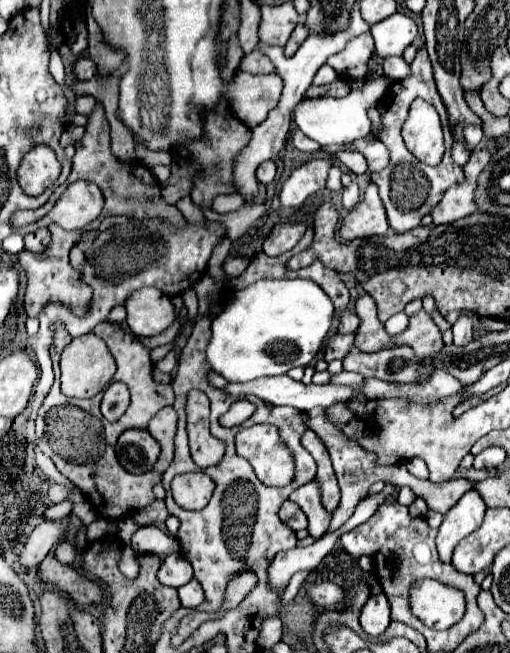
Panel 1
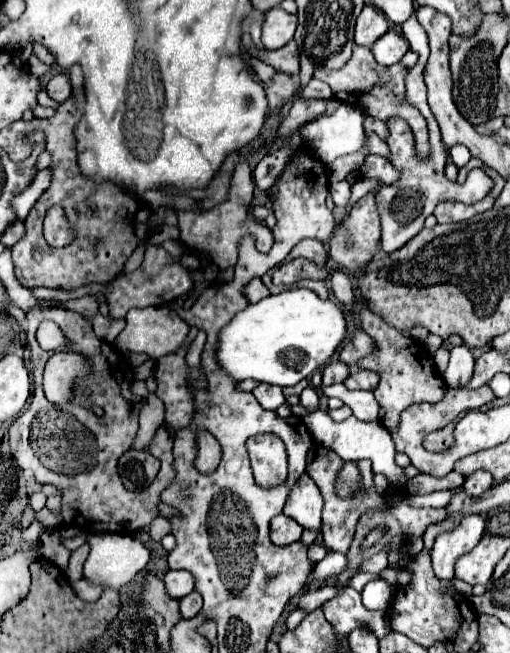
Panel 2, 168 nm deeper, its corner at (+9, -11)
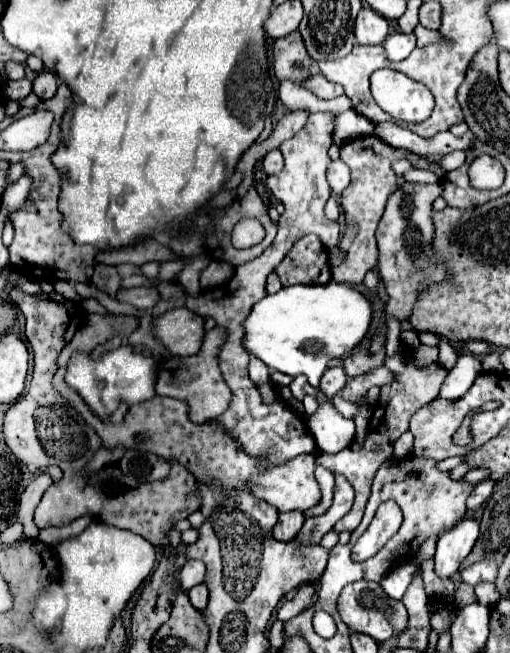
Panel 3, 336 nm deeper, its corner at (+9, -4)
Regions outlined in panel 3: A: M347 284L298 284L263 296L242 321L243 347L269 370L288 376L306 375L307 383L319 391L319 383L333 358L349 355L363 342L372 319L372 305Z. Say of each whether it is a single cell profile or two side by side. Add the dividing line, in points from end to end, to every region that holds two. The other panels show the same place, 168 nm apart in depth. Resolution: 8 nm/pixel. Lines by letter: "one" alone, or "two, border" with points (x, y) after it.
A: one

